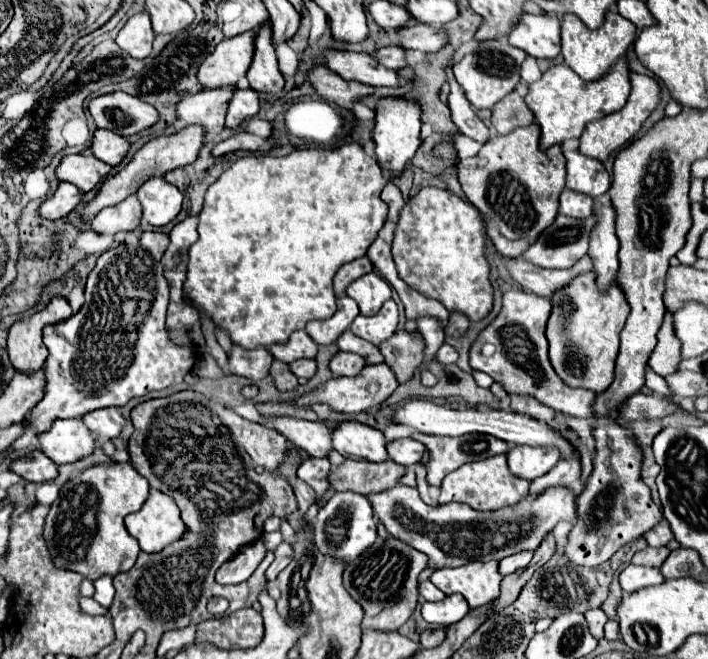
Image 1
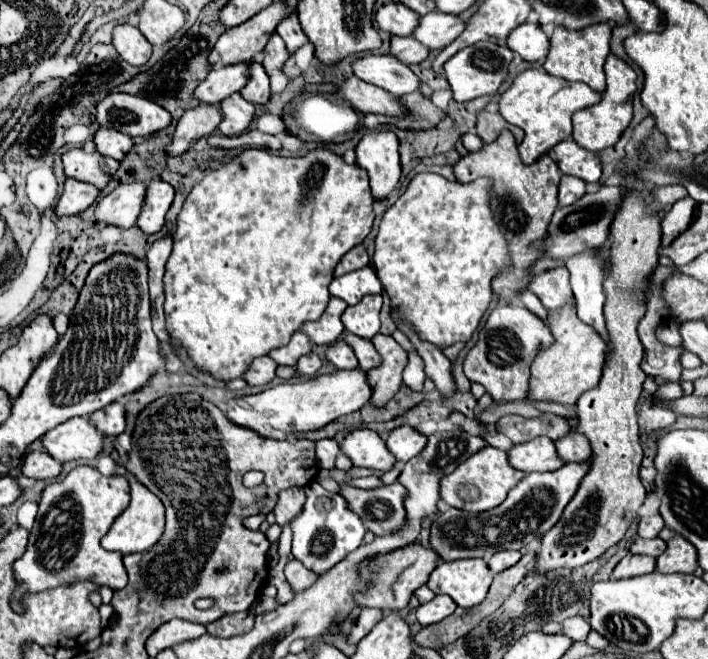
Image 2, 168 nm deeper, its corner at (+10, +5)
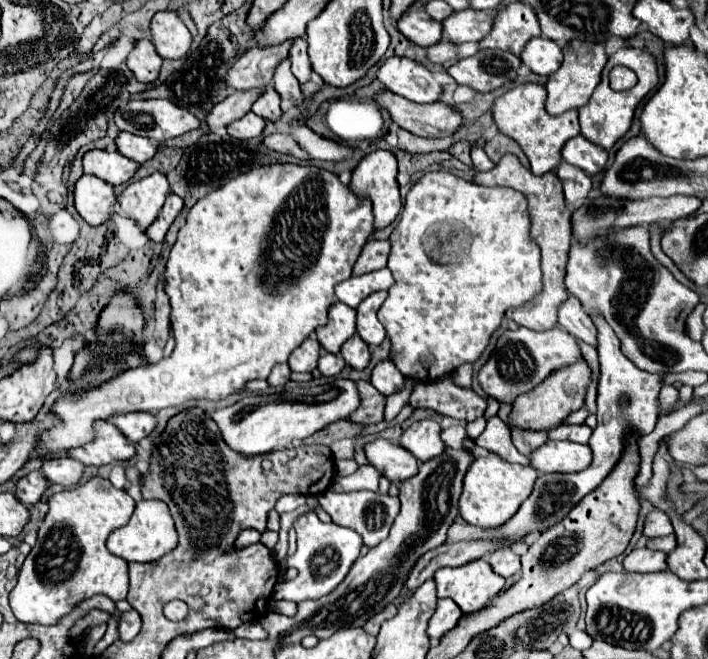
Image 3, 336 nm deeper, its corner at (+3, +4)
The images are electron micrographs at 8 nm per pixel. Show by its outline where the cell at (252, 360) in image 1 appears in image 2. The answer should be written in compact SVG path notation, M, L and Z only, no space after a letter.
M268 356L254 358L254 360L252 360L252 366L248 366L248 370L244 372L242 378L244 378L250 386L268 384L268 382L274 378L276 366L278 366L278 364L272 362L272 358L268 358Z

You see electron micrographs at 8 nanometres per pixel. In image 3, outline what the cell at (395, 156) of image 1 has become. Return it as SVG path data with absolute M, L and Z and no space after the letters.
M373 151L367 157L359 161L359 165L353 171L353 177L349 181L349 189L359 197L369 197L373 203L373 217L375 217L375 231L385 229L395 221L395 217L401 211L401 197L399 197L399 185L397 185L397 159L389 151Z

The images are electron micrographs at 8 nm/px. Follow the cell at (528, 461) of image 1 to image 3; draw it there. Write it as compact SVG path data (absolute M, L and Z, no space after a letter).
M547 441L531 455L531 465L543 473L575 473L591 463L591 447L571 441Z

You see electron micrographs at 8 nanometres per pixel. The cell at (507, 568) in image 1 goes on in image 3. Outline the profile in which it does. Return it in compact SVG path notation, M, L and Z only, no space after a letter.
M511 549L493 551L493 553L487 555L487 561L489 561L489 565L493 567L493 571L499 573L501 577L505 577L505 579L513 577L513 575L519 573L519 569L521 569L519 555L515 555Z

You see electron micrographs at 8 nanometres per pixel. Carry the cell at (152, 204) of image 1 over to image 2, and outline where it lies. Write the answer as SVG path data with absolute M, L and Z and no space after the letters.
M152 180L146 188L146 200L138 216L138 228L154 234L164 226L164 216L174 200L174 188L164 180Z

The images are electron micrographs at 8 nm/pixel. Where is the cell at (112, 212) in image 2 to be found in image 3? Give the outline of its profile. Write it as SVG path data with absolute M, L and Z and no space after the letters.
M153 173L125 187L125 191L117 197L115 213L131 217L143 229L147 229L157 219L167 193L171 193L167 177L163 173Z

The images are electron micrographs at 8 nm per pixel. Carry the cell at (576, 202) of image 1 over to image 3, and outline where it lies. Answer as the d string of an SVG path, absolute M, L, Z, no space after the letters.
M561 163L555 169L561 185L563 185L563 195L567 203L575 203L579 199L585 199L591 191L591 179L589 175L579 169L579 167L571 167L569 163Z

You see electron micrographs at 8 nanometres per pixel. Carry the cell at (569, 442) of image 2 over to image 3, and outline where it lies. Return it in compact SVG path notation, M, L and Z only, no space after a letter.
M583 423L583 425L559 425L553 427L551 431L547 431L549 439L567 439L567 441L575 441L575 443L587 443L591 437L591 429Z

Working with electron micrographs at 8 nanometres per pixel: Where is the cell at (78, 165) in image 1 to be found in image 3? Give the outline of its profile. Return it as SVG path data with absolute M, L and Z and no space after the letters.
M91 149L83 157L85 173L97 175L111 185L127 183L139 167L141 165L127 159L125 155L119 155L115 149Z

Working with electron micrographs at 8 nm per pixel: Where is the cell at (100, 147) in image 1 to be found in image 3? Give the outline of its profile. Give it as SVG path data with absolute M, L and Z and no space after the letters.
M123 131L117 137L117 149L121 155L125 155L137 163L145 163L157 153L159 145L147 137L139 137L139 135Z

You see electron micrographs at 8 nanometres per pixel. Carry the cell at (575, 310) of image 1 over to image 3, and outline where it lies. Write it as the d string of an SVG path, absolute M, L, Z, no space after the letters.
M579 361L573 365L567 365L555 373L551 373L539 387L535 387L531 393L519 395L513 403L509 425L515 429L529 429L529 431L549 431L555 425L563 423L563 419L581 409L585 405L585 389L591 381L591 369L587 367L587 361Z

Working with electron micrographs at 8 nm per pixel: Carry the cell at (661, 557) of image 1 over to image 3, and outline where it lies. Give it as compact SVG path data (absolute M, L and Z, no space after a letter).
M667 535L667 537L657 537L657 539L649 539L647 541L649 549L657 549L663 553L671 553L677 547L677 539L675 535Z

